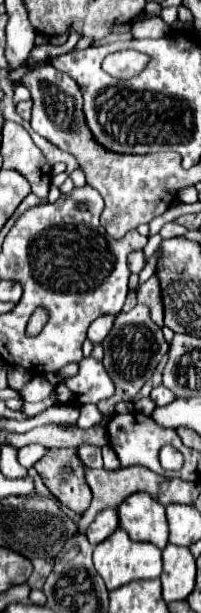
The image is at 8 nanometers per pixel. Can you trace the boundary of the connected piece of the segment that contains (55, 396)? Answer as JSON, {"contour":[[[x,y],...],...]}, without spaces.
{"contour":[[[87,357],[79,363],[79,373],[75,377],[69,377],[53,389],[53,393],[41,401],[41,403],[25,403],[23,411],[29,417],[39,415],[41,411],[49,409],[51,405],[73,405],[81,407],[87,403],[99,403],[103,399],[109,399],[115,392],[115,385],[111,377],[105,373],[103,363]]]}

